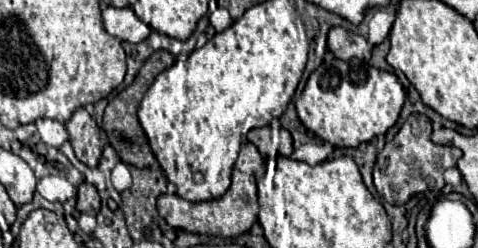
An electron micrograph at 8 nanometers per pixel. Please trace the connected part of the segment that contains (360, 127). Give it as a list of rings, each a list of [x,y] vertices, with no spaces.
[[[361,60],[323,62],[307,80],[301,98],[295,102],[297,116],[307,130],[337,148],[357,148],[361,142],[385,134],[399,118],[405,90],[397,76],[377,70]]]

